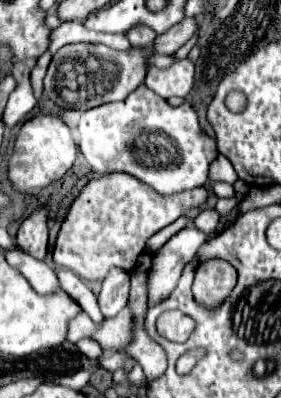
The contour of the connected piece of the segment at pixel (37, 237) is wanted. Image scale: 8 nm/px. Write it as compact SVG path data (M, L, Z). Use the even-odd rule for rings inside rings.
M37 208L31 216L27 216L17 232L17 244L23 252L31 254L37 260L43 260L47 254L47 208Z

